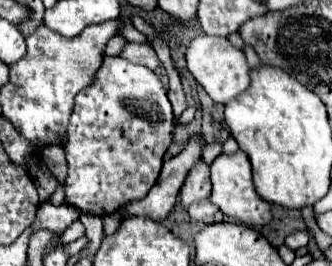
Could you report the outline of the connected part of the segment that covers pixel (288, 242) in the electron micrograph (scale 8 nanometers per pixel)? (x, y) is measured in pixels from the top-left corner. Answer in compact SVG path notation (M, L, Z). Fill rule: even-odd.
M307 230L293 232L285 238L285 246L289 246L291 250L307 246L307 242L309 242L309 233Z

